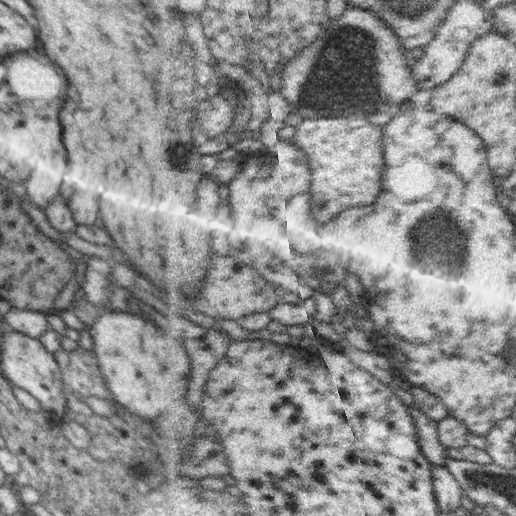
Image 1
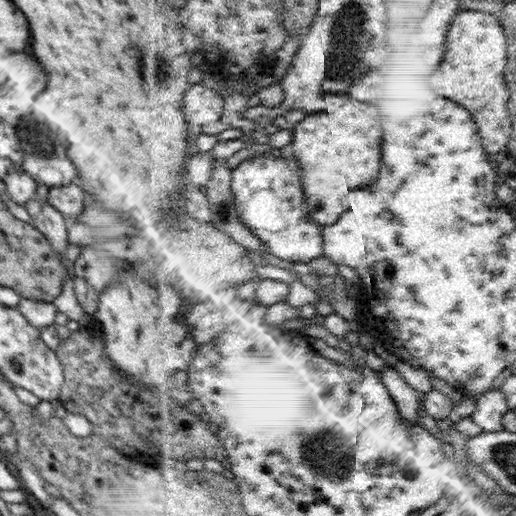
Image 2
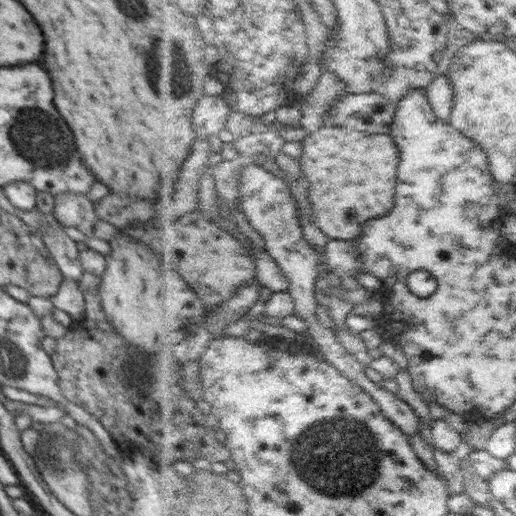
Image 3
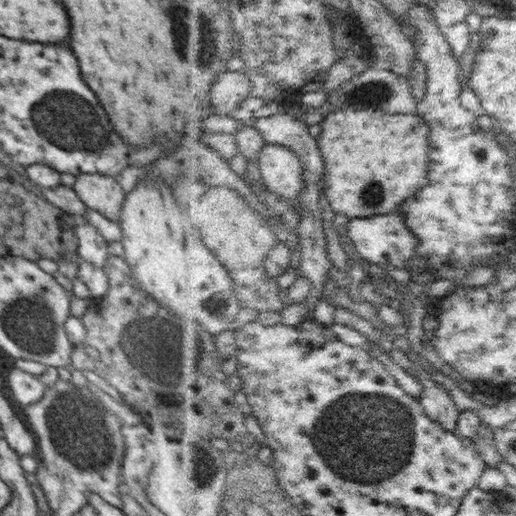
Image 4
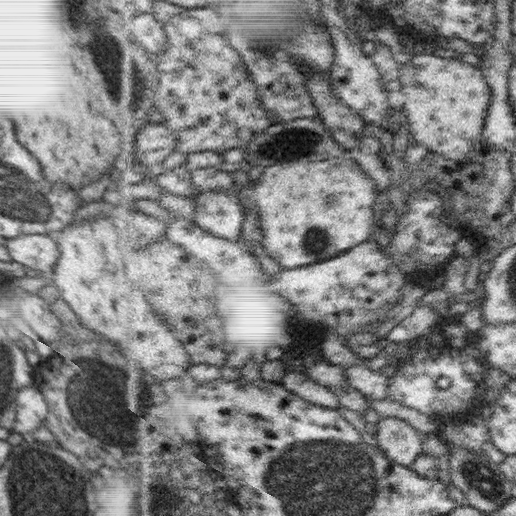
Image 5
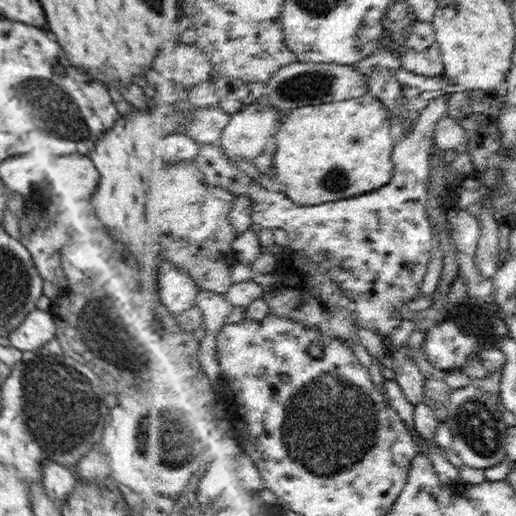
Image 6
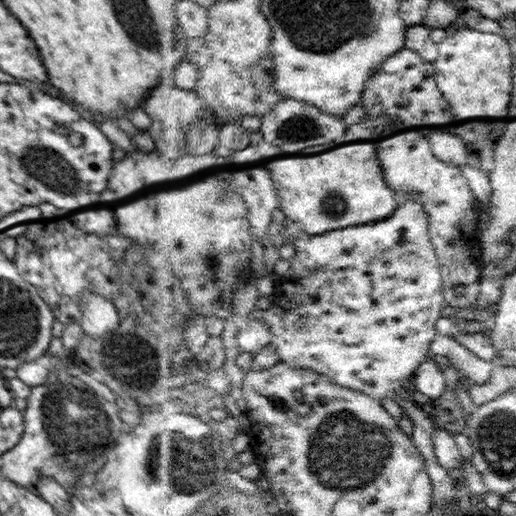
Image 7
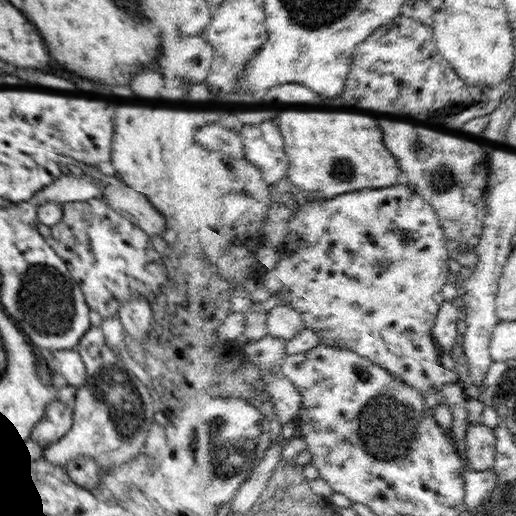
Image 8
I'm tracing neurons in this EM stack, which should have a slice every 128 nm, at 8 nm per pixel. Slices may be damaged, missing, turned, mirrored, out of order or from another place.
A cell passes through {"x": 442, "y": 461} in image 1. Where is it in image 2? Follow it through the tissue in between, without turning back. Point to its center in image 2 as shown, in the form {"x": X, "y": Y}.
{"x": 410, "y": 400}

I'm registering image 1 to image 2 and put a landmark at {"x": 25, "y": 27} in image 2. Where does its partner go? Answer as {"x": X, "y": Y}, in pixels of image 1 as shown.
{"x": 32, "y": 38}

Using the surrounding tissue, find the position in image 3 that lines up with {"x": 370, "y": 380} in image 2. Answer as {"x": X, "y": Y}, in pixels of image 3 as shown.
{"x": 379, "y": 412}

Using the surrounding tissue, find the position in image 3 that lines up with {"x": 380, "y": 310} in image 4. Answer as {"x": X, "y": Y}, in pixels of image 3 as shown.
{"x": 356, "y": 330}

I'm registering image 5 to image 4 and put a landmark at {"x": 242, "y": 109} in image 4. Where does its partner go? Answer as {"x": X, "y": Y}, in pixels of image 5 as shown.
{"x": 176, "y": 165}

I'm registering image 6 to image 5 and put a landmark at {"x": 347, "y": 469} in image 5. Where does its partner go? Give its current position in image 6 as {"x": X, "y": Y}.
{"x": 351, "y": 408}

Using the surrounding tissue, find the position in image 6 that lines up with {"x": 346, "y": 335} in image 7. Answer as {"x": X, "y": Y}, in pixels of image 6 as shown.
{"x": 334, "y": 300}

